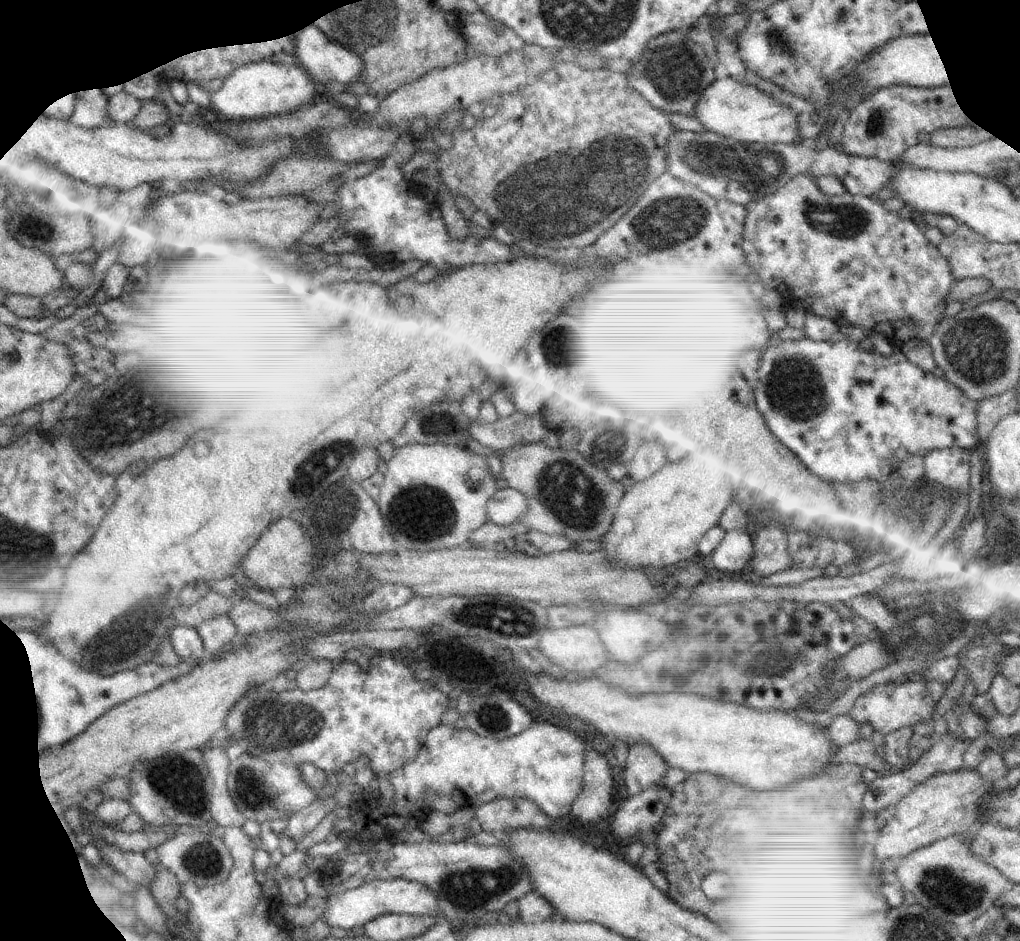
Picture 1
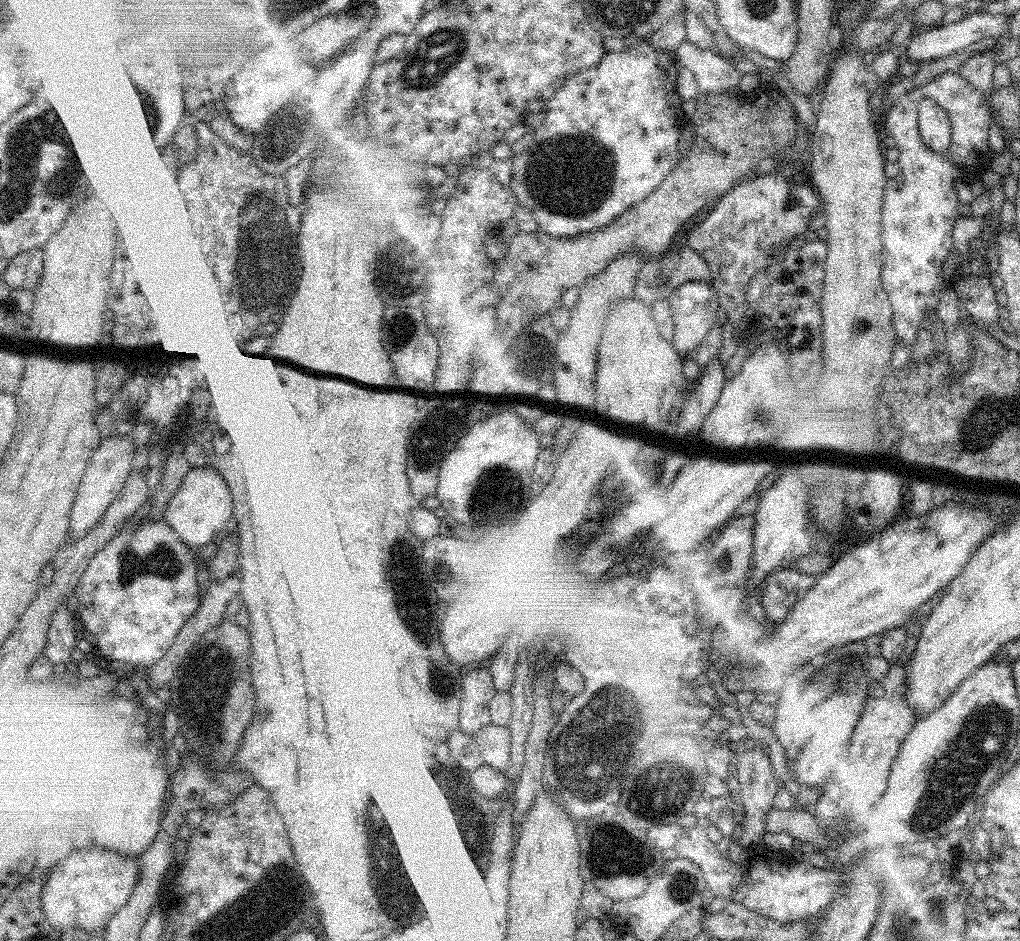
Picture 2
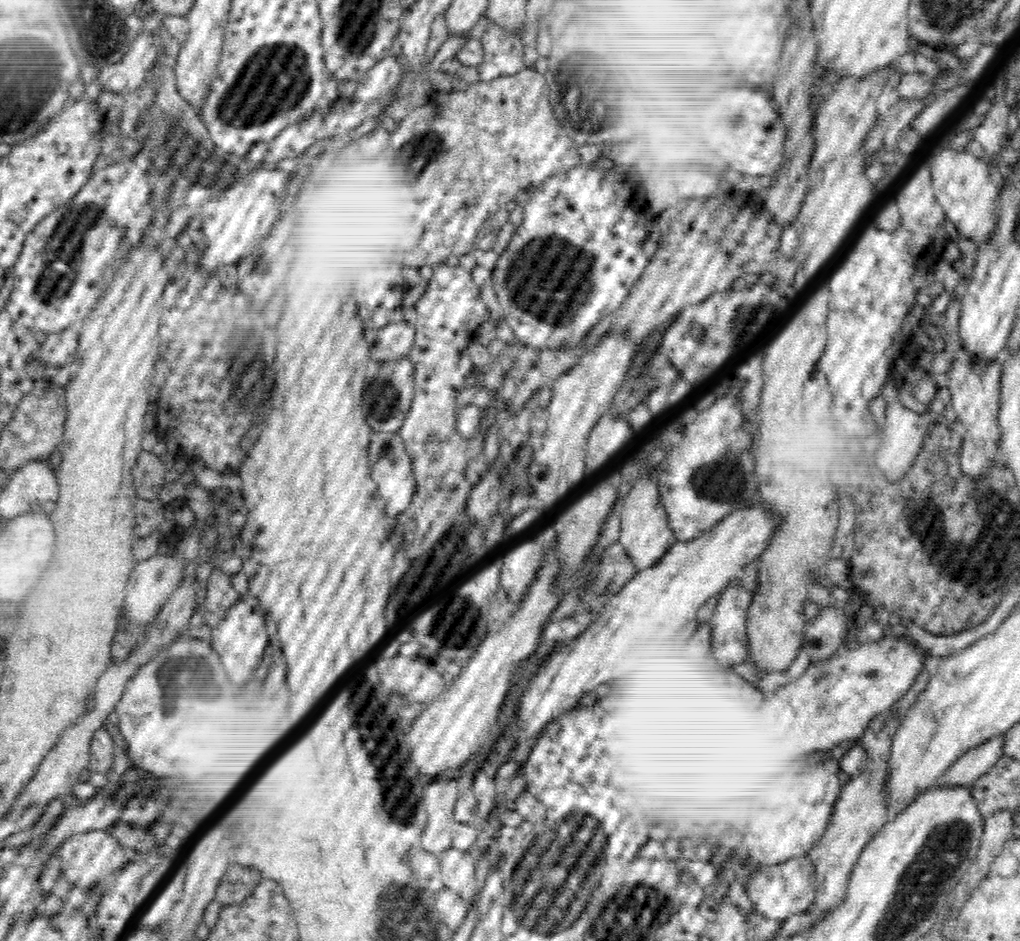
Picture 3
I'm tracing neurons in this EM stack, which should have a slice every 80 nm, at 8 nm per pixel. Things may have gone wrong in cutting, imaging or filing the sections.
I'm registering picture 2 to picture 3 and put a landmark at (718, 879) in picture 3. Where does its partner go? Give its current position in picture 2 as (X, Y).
(746, 750)

